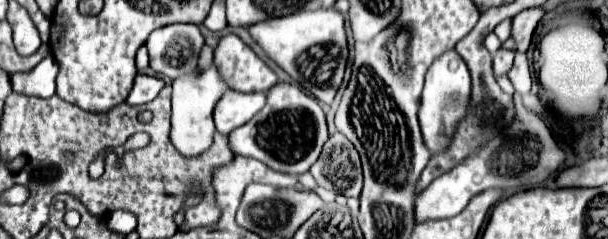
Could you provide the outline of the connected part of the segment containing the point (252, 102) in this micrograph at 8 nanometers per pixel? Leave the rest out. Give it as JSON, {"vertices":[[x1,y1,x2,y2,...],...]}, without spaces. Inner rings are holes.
{"vertices":[[236,90,224,92,214,112,216,130,222,134,230,134,234,128,250,122,264,108,264,104,266,104,264,92,256,94,246,94]]}

